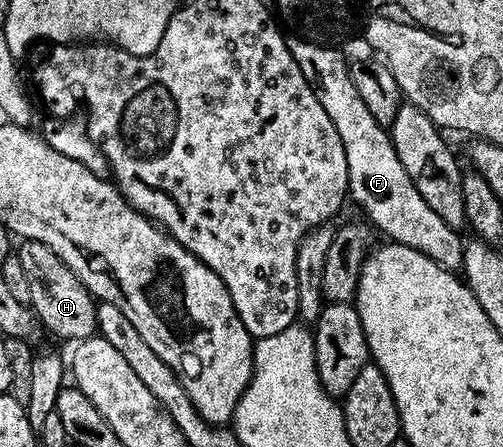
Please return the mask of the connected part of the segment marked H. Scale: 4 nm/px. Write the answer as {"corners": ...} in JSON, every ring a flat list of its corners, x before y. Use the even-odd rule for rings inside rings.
{"corners":[[25,239,19,244,18,254,20,264,26,273,26,282,30,284,30,306,36,313,36,318,44,323,56,335,64,339,79,341,93,338,96,329,97,300,78,281,78,277,60,260,58,253,42,241]]}

